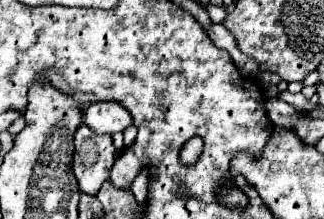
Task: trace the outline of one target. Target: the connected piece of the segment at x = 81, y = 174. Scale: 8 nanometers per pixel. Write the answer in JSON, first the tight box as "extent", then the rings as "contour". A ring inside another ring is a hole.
{"extent":[73,123,115,195],"contour":[[[85,123],[75,135],[73,173],[77,185],[87,195],[97,195],[99,187],[109,179],[109,171],[115,161],[115,147],[111,135],[93,135]]]}

